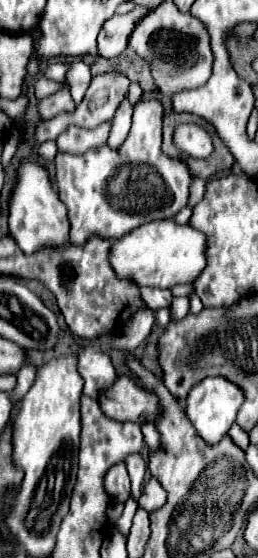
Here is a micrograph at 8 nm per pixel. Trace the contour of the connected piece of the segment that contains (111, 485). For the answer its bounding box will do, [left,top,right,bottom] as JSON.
[105,461,129,503]

